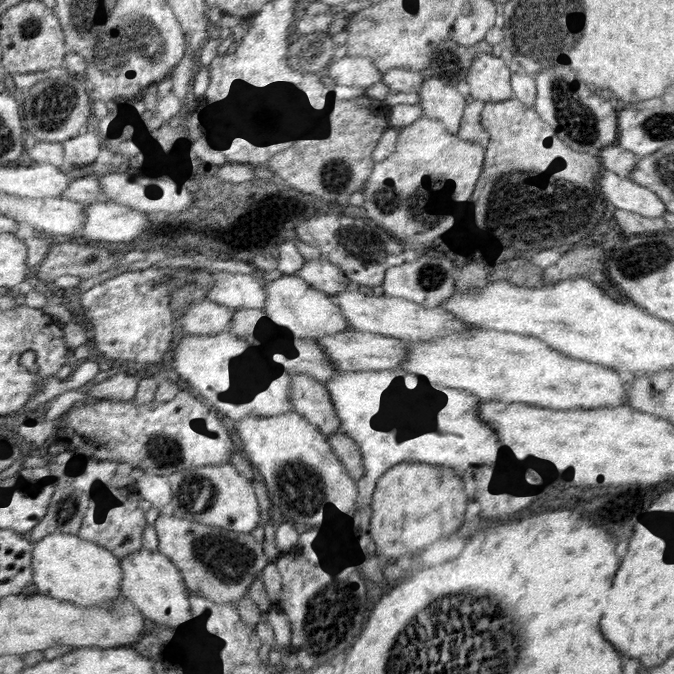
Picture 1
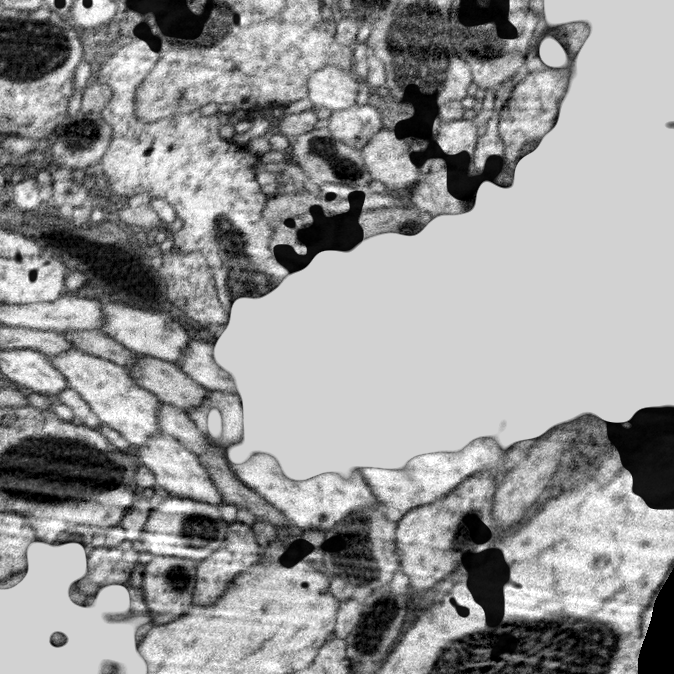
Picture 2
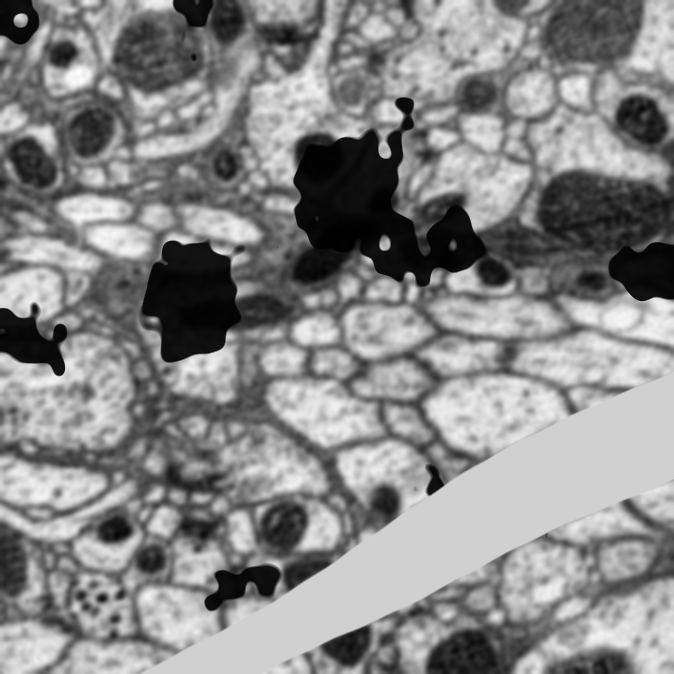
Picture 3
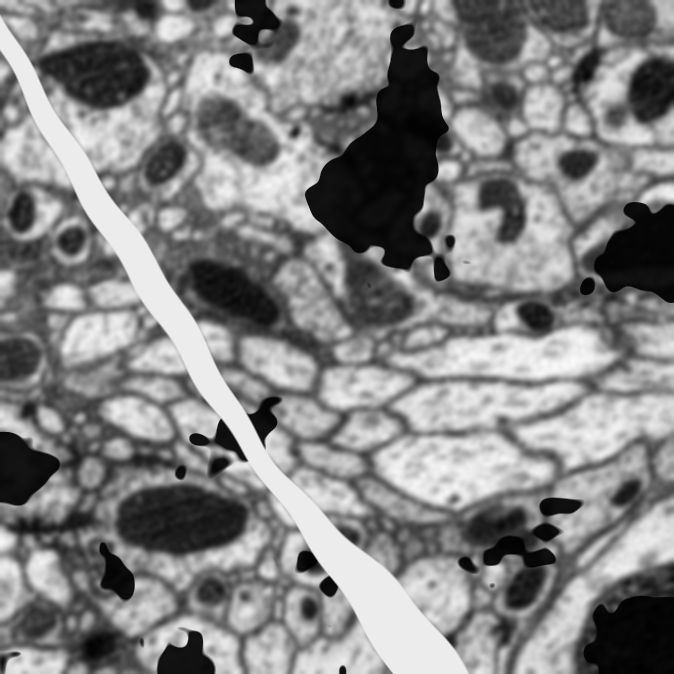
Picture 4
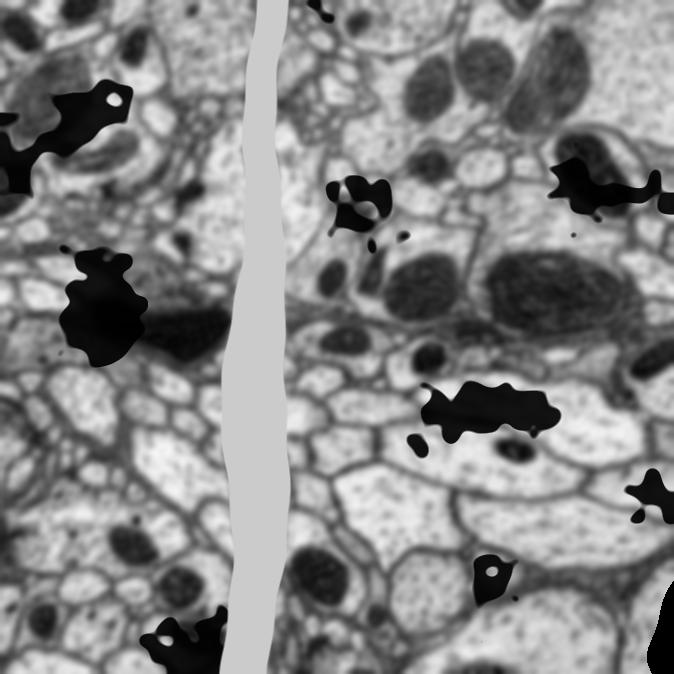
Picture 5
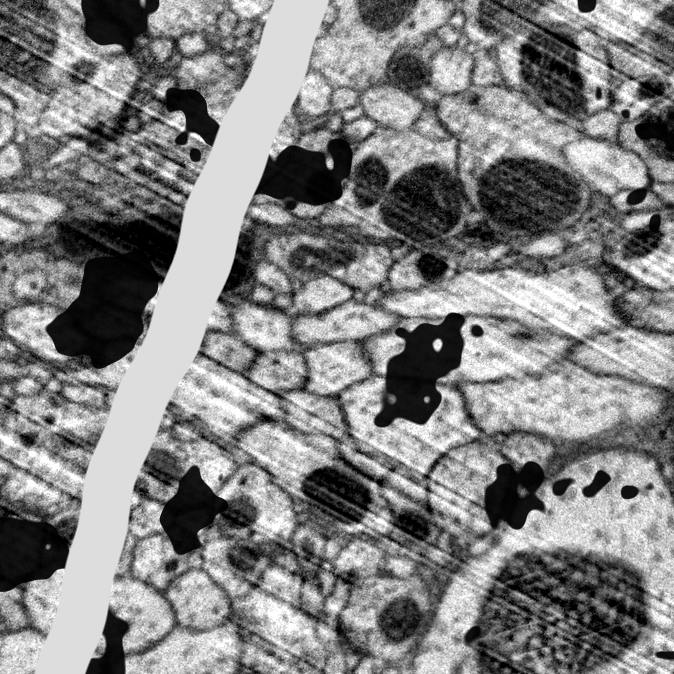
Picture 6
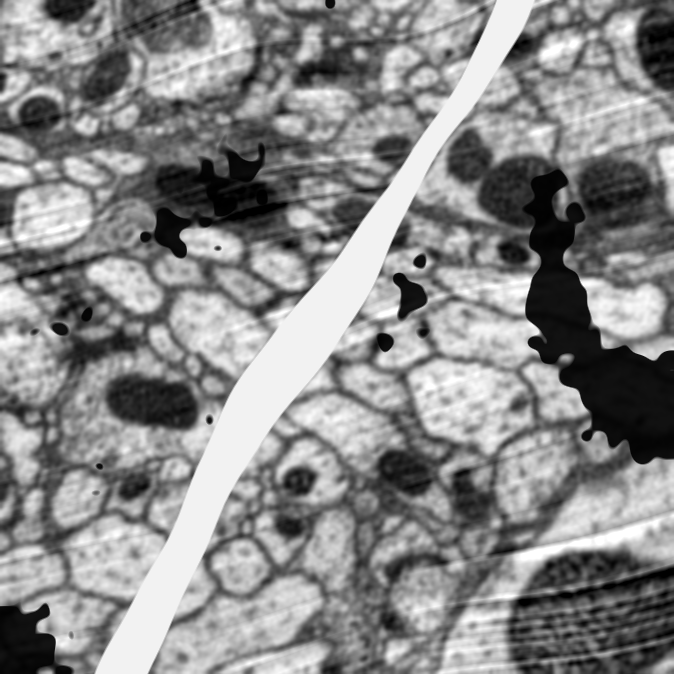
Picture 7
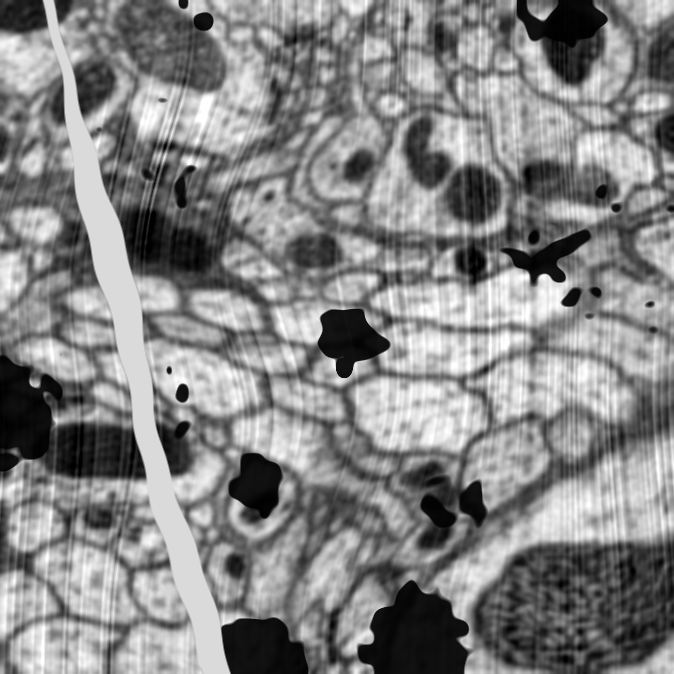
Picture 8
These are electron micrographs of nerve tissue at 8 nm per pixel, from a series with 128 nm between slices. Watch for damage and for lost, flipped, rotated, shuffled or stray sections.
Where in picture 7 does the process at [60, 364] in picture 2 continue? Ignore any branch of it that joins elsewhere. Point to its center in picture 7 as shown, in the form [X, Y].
[228, 338]

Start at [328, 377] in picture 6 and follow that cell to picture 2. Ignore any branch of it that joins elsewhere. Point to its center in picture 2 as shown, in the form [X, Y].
[227, 420]

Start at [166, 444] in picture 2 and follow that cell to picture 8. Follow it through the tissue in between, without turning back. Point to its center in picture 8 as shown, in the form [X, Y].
[269, 433]

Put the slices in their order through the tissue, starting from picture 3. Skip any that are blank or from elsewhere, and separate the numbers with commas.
3, 1, 5, 6, 7, 8, 4, 2

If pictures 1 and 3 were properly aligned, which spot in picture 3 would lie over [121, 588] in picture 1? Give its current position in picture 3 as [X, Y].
[217, 624]

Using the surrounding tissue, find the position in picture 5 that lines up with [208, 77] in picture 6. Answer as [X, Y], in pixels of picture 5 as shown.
[286, 161]

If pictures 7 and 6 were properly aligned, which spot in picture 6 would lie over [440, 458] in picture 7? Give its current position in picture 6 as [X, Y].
[369, 476]

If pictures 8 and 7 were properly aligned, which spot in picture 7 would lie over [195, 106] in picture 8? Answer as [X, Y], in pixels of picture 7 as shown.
[198, 73]

